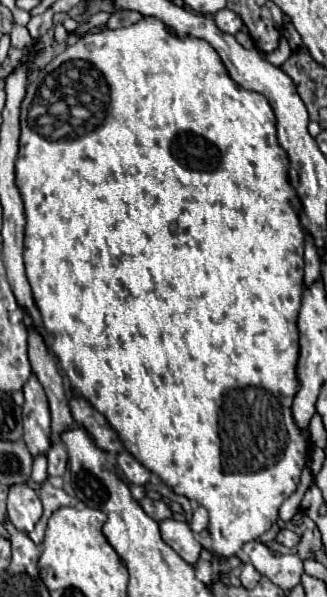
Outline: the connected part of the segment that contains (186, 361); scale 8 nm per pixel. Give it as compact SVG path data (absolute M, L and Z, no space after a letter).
M147 16L141 18L139 22L131 24L129 28L119 28L119 30L103 30L97 34L87 34L81 36L75 46L67 46L65 52L55 56L41 72L39 76L31 82L27 88L27 96L21 104L21 144L19 144L19 156L17 156L17 186L21 192L21 198L25 202L25 216L27 216L27 226L25 226L25 268L27 268L27 278L33 288L33 298L35 304L41 312L43 326L47 336L49 336L49 348L57 356L57 362L61 364L61 370L67 374L71 386L85 398L89 400L117 430L123 446L153 474L157 474L175 494L183 494L191 500L197 500L201 506L209 510L209 534L213 538L213 554L215 558L231 558L235 556L241 546L249 540L257 540L265 530L271 528L271 524L277 522L277 510L285 498L289 498L297 484L301 470L305 468L305 458L309 456L309 436L307 432L301 432L291 416L291 400L299 388L299 380L295 374L295 364L299 358L299 336L297 336L297 314L301 308L301 292L303 292L303 269L304 269L304 244L305 231L299 224L299 214L295 199L299 199L295 186L291 186L289 176L287 176L287 156L285 150L277 144L277 128L275 128L275 114L263 94L245 90L237 86L231 76L227 74L221 58L213 50L213 46L201 38L177 38L171 36L165 28L165 24L159 18Z

